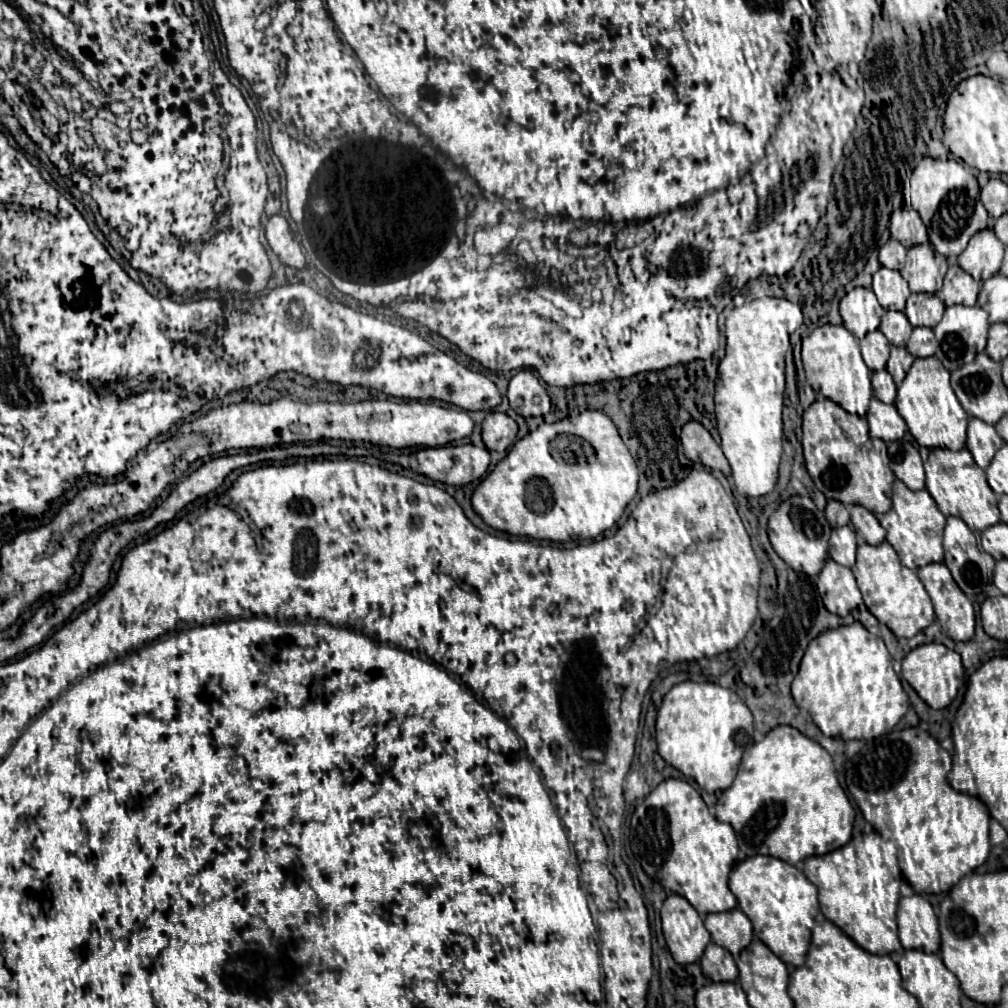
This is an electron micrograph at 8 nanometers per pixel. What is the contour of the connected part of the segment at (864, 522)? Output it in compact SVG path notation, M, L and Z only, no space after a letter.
M852 506L850 516L852 516L852 526L854 526L856 534L864 542L868 542L872 546L878 546L884 542L886 530L880 526L878 518L872 512L868 512L866 508L860 508L860 506Z

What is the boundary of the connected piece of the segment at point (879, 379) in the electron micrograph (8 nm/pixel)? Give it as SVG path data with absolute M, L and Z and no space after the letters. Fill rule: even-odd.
M886 370L874 372L872 374L872 390L874 396L886 404L894 404L896 400L896 384L892 380L892 376Z

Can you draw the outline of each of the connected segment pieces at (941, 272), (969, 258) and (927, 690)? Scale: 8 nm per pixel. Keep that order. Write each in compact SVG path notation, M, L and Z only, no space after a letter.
M930 242L908 250L906 264L900 270L910 286L910 292L938 292L948 270L947 259L940 256Z
M984 228L972 236L968 248L956 258L958 266L966 270L976 282L984 282L998 274L1004 258L1004 244L996 240L992 228Z
M922 644L910 650L902 660L902 678L918 692L918 696L932 708L946 708L960 692L964 684L964 668L960 654L946 648L944 644Z

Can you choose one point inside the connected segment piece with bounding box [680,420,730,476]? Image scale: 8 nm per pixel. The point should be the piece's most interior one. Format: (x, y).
(699, 446)

